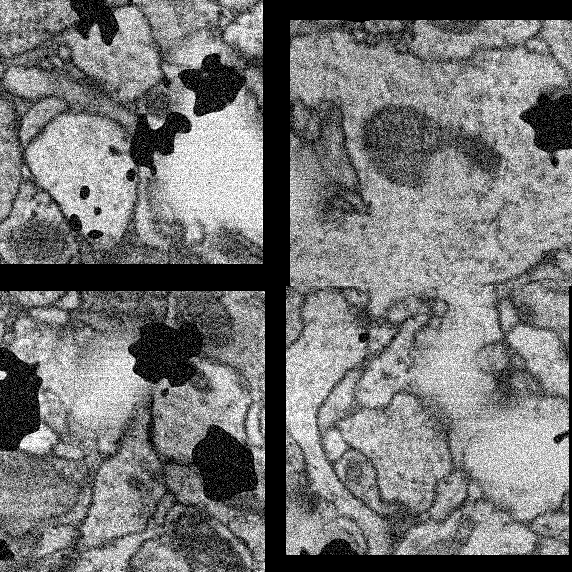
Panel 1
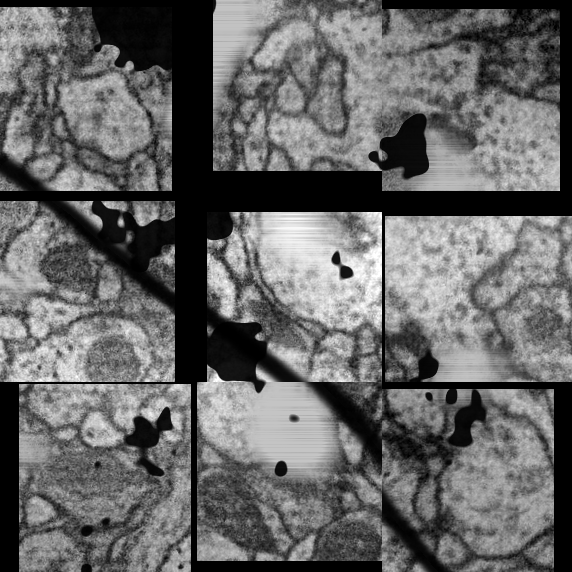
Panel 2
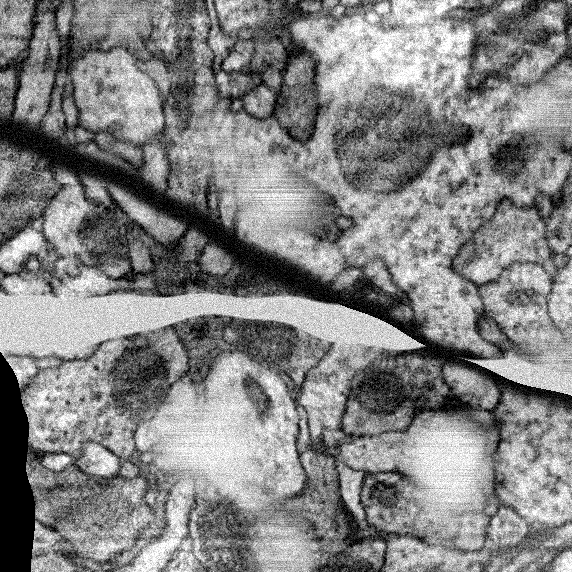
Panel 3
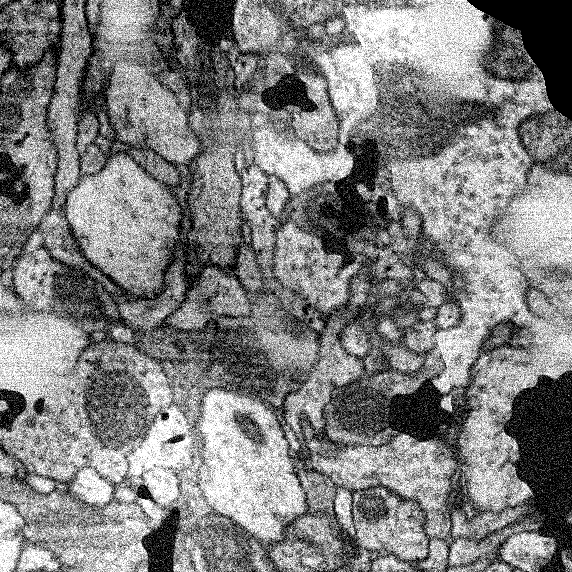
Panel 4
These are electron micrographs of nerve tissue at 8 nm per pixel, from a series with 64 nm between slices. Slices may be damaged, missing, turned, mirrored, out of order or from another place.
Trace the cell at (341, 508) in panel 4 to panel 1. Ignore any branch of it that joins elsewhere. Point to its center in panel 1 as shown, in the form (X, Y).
(334, 446)

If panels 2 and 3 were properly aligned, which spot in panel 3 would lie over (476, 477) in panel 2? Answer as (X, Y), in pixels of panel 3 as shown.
(532, 449)

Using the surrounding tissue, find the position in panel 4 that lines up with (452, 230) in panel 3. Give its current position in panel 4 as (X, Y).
(487, 201)

